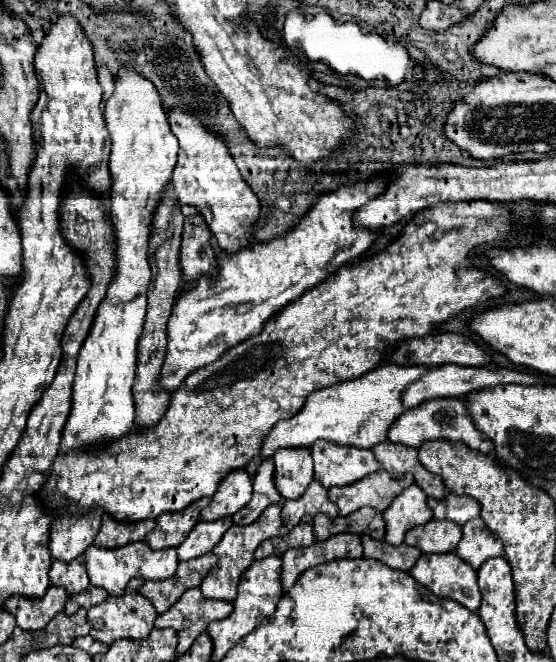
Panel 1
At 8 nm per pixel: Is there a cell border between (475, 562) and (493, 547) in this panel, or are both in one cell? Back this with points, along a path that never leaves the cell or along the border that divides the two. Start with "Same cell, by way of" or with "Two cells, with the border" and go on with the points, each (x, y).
Same cell, by way of (483, 554)

